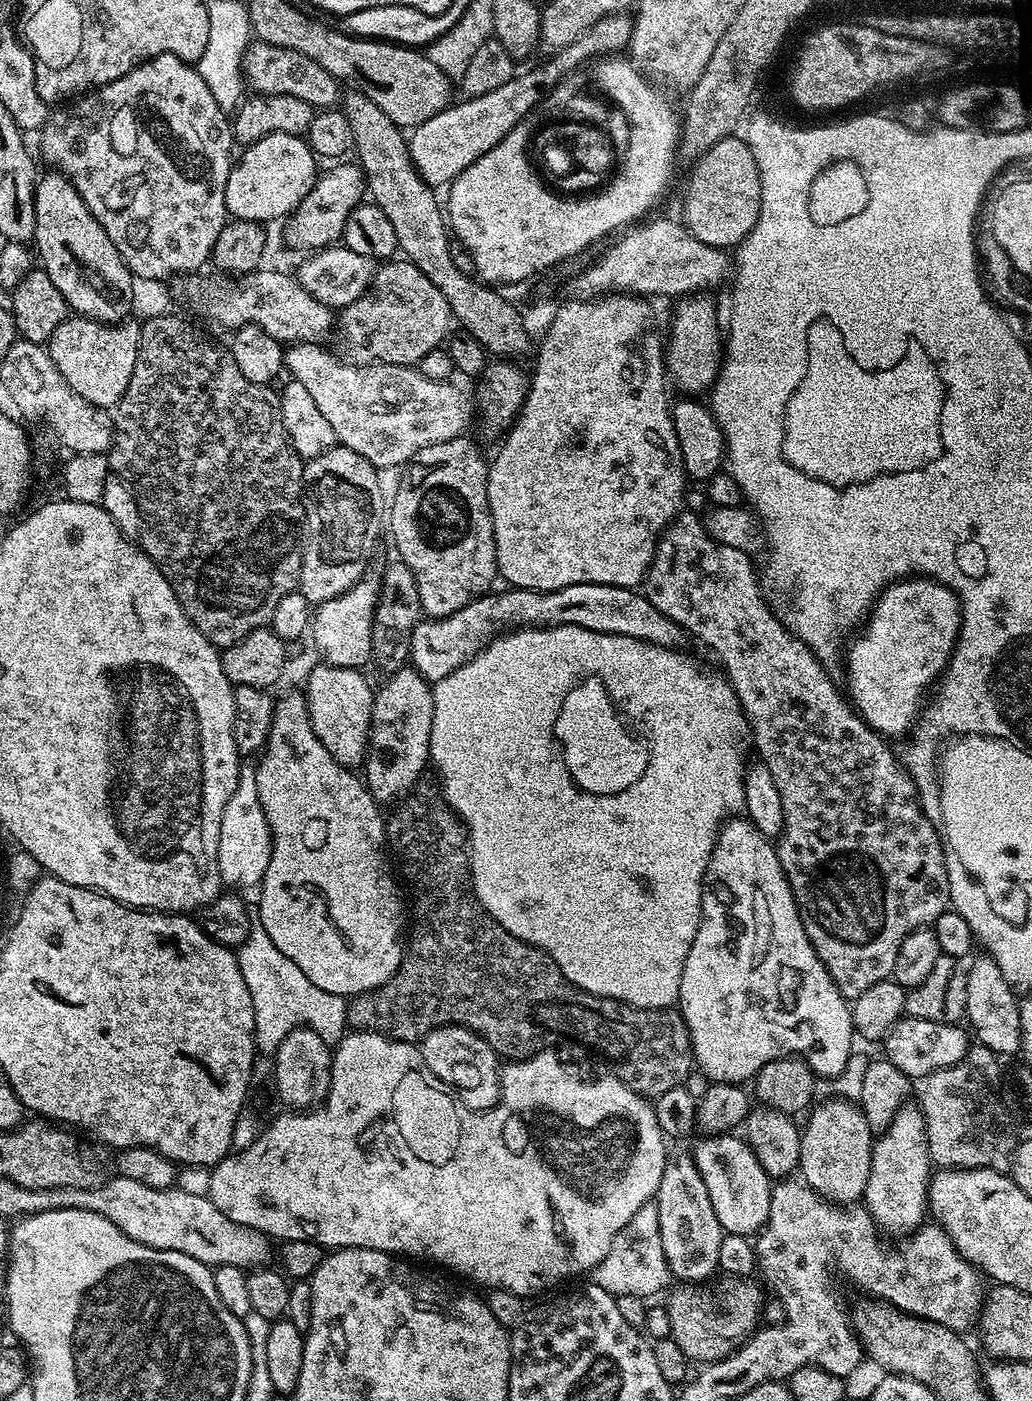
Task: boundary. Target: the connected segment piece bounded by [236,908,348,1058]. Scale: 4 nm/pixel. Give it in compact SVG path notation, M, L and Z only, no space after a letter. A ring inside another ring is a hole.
M249 909L251 920L250 934L240 949L237 949L239 970L246 981L246 988L254 1005L255 1046L261 1057L275 1057L278 1046L285 1040L286 1034L297 1027L315 1030L329 1046L340 1043L348 1030L347 997L329 994L310 982L306 974L282 951L278 950L266 928L262 926L257 909Z

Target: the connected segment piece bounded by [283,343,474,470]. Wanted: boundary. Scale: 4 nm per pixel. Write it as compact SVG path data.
M312 343L289 345L283 353L283 365L287 373L290 372L288 374L309 391L318 405L318 410L333 427L337 443L362 454L378 470L401 467L409 462L418 450L461 436L468 430L466 428L472 416L474 418L474 404L471 395L454 386L455 383L436 383L411 365L356 365L351 362L342 364L323 348L323 345Z

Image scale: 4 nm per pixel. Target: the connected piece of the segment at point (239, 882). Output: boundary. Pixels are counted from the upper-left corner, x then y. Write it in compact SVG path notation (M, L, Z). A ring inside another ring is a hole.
M246 762L241 765L239 782L226 802L219 824L218 864L221 881L228 887L257 887L263 880L272 853L272 836L265 811L258 796L256 764Z

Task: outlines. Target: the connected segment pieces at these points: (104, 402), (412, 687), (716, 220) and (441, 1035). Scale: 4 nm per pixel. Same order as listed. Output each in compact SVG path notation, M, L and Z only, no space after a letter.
M73 315L64 320L62 326L58 326L58 330L54 330L54 334L47 342L48 353L58 374L66 378L74 394L78 394L96 408L115 409L126 394L126 386L130 386L130 378L134 374L134 362L138 358L138 346L140 345L140 324L134 320L129 318L113 326L97 320L88 320L85 316Z
M405 666L399 672L391 673L388 680L381 688L375 689L372 697L372 735L368 738L368 754L364 757L362 765L362 779L368 785L372 796L377 802L384 800L399 801L409 795L416 784L416 779L424 772L424 767L429 767L430 757L430 730L434 722L434 698L432 697L433 685L423 680L416 669Z
M737 135L720 139L693 165L690 184L684 200L682 222L688 232L694 234L704 245L729 249L737 247L757 224L761 212L761 176L757 160L753 156L747 141Z
M456 1025L438 1027L424 1036L419 1049L424 1064L467 1108L473 1108L475 1112L484 1112L501 1103L502 1060L481 1036L468 1028Z

